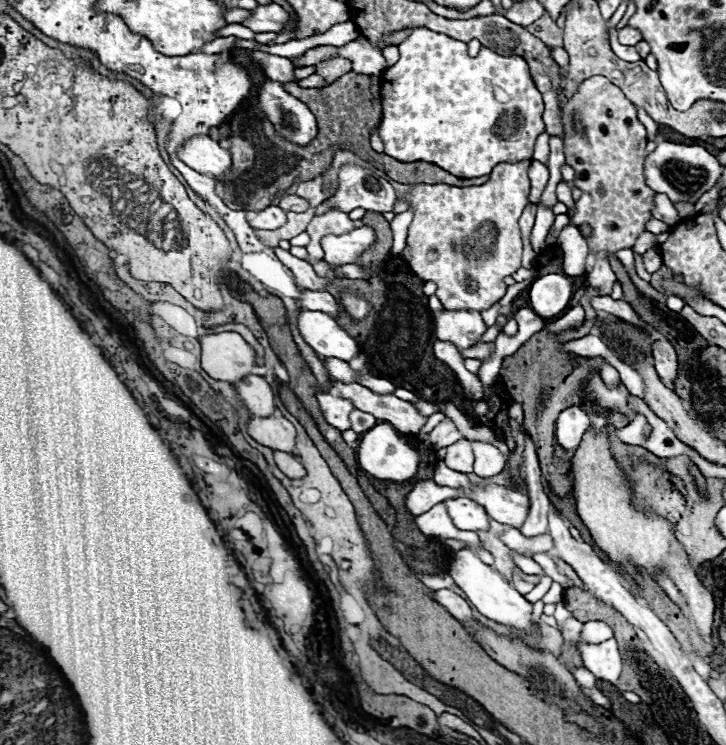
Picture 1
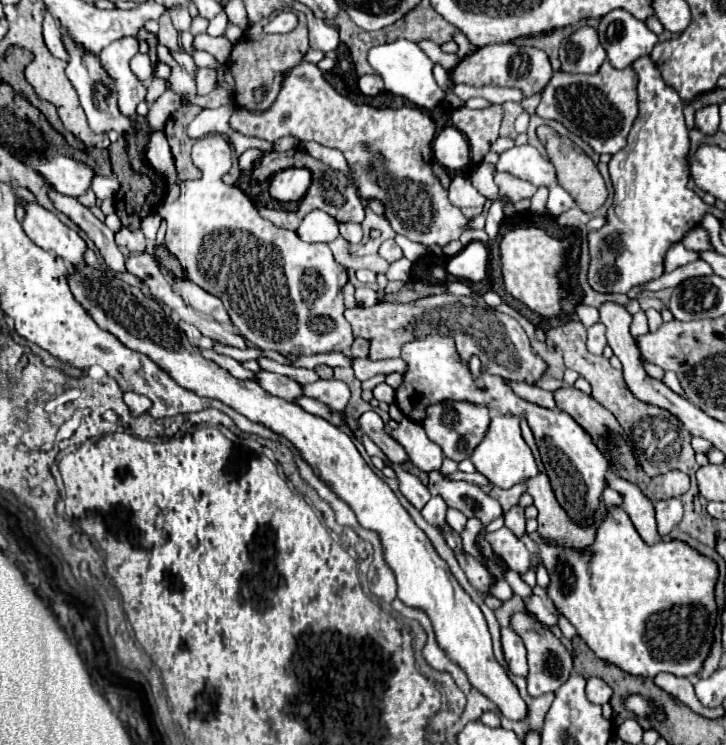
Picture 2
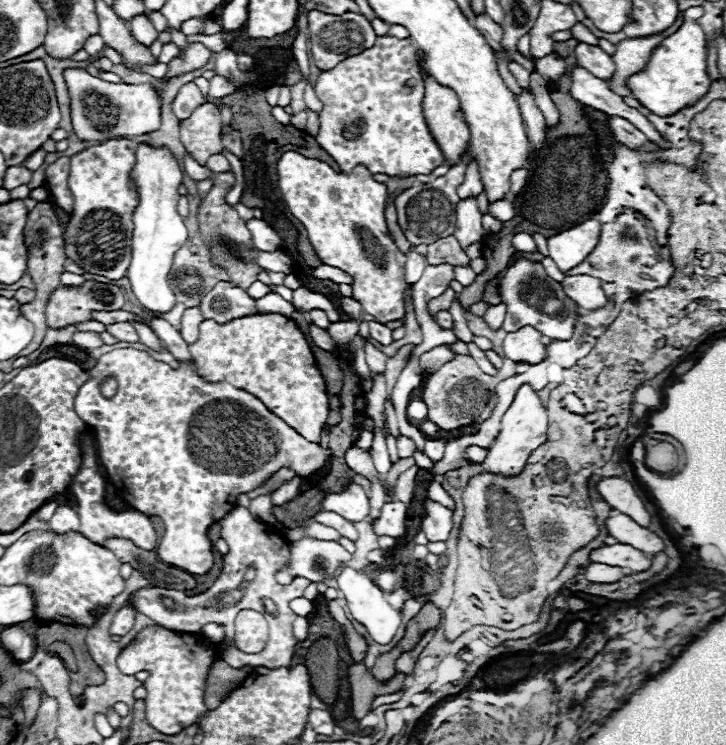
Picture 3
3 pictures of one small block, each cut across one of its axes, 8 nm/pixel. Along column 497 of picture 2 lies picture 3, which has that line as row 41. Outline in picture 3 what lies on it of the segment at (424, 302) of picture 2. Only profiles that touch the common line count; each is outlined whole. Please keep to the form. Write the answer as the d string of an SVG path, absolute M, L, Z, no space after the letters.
M310 10L308 32L310 32L310 54L320 70L330 70L344 58L360 54L362 50L370 48L376 42L376 32L372 30L372 24L362 14L354 14L354 12L334 16L320 10Z

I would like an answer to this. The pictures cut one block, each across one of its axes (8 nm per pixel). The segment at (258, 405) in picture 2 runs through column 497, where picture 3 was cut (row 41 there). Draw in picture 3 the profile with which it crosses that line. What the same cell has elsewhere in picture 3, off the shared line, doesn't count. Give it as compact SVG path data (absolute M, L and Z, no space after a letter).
M700 6L684 10L682 26L652 50L652 56L642 72L632 74L626 80L626 88L632 92L632 96L658 116L674 114L678 108L696 102L708 92L710 78L706 74L706 34L696 22L702 14L704 10Z

